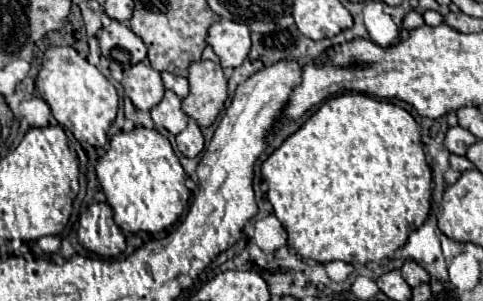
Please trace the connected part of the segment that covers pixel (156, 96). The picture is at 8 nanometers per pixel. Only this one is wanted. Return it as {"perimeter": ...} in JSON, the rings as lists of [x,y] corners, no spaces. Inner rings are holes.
{"perimeter":[[[147,60],[125,70],[121,84],[125,88],[125,94],[135,104],[135,108],[139,108],[143,112],[157,106],[163,98],[163,92],[165,92],[163,82],[161,82],[161,74],[155,72]]]}

